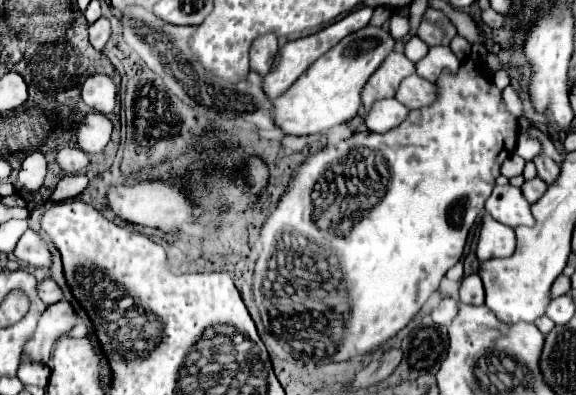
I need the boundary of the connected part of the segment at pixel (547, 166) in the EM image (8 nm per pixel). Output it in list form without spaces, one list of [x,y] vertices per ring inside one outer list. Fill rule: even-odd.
[[[540,154],[540,156],[534,158],[534,164],[536,164],[536,168],[538,168],[538,176],[540,176],[548,186],[552,186],[552,182],[558,180],[560,166],[558,166],[552,158],[548,158],[546,154]]]

